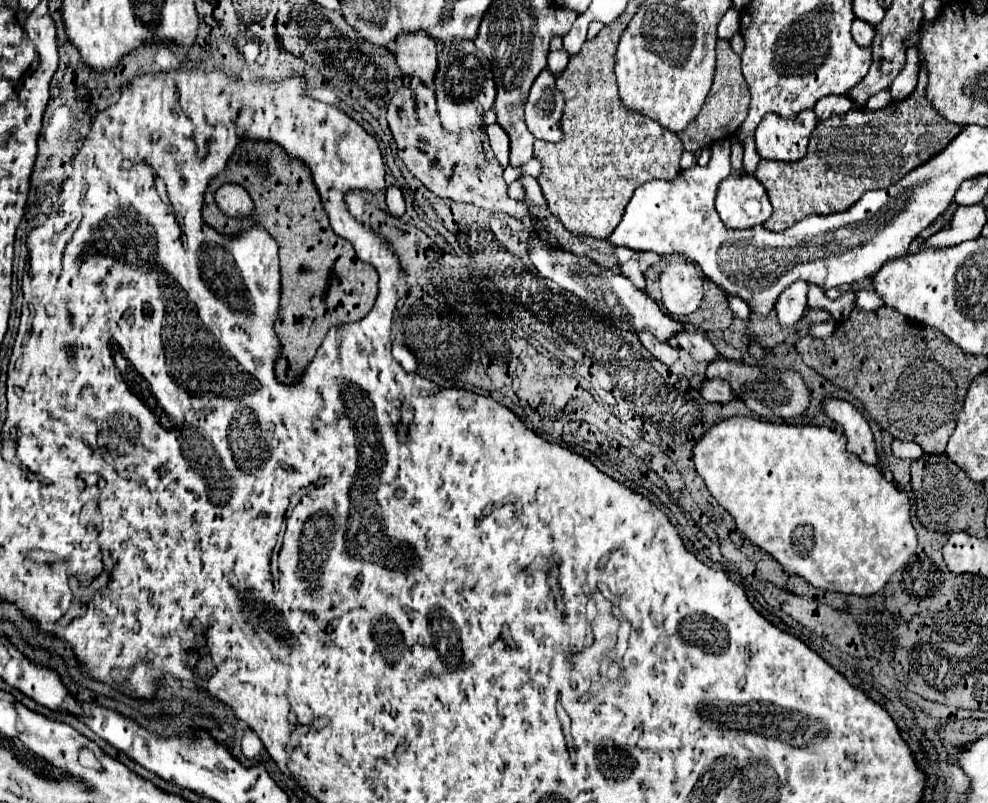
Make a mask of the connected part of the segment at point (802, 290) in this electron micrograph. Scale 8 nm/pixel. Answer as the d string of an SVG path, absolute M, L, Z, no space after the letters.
M794 282L776 302L776 318L780 328L792 328L800 322L804 310L808 308L808 286L806 282Z

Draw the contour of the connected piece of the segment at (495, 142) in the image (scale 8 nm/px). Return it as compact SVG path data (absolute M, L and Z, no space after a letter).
M496 124L486 126L486 134L490 138L490 146L492 146L500 166L506 168L508 166L508 154L510 154L510 150L508 150L508 134L504 134L500 130L500 126L496 126Z

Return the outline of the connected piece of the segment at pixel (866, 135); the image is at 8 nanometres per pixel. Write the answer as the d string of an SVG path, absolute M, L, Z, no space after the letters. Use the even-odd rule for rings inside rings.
M922 66L914 96L876 112L864 108L852 110L848 116L820 120L812 132L808 154L800 162L762 160L756 178L764 184L774 208L764 226L772 232L782 232L804 216L826 216L848 210L864 196L864 192L888 188L916 166L928 162L934 154L940 154L962 128L938 114L926 98L926 86L928 74Z

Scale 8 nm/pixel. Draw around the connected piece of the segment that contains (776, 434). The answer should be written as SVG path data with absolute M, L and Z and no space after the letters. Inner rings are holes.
M724 418L712 428L708 428L692 446L692 460L696 466L698 476L704 480L708 492L716 498L716 502L728 510L738 526L738 530L756 546L772 554L788 572L800 574L810 584L824 588L828 592L842 592L842 594L856 594L856 596L872 596L880 592L888 578L908 562L916 552L916 530L910 522L910 502L908 496L894 486L894 482L888 482L876 466L868 466L860 462L854 454L848 454L846 450L846 436L828 428L828 426L790 426L790 424L772 424L758 418Z

